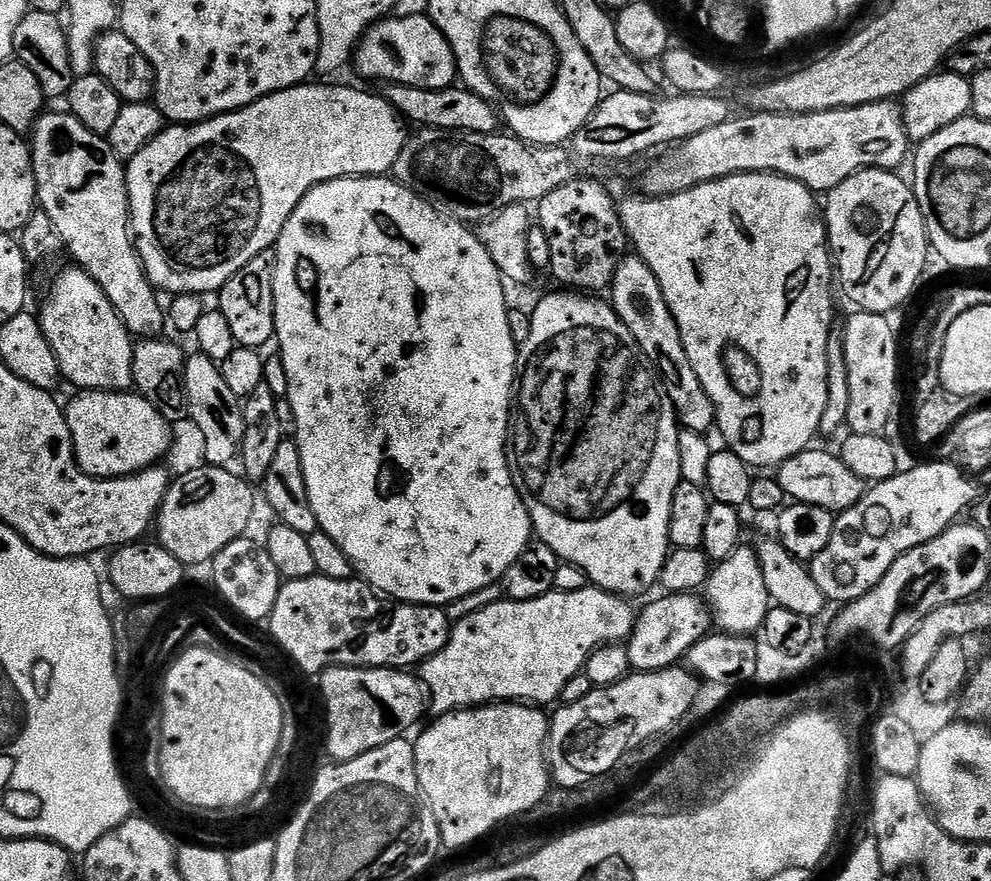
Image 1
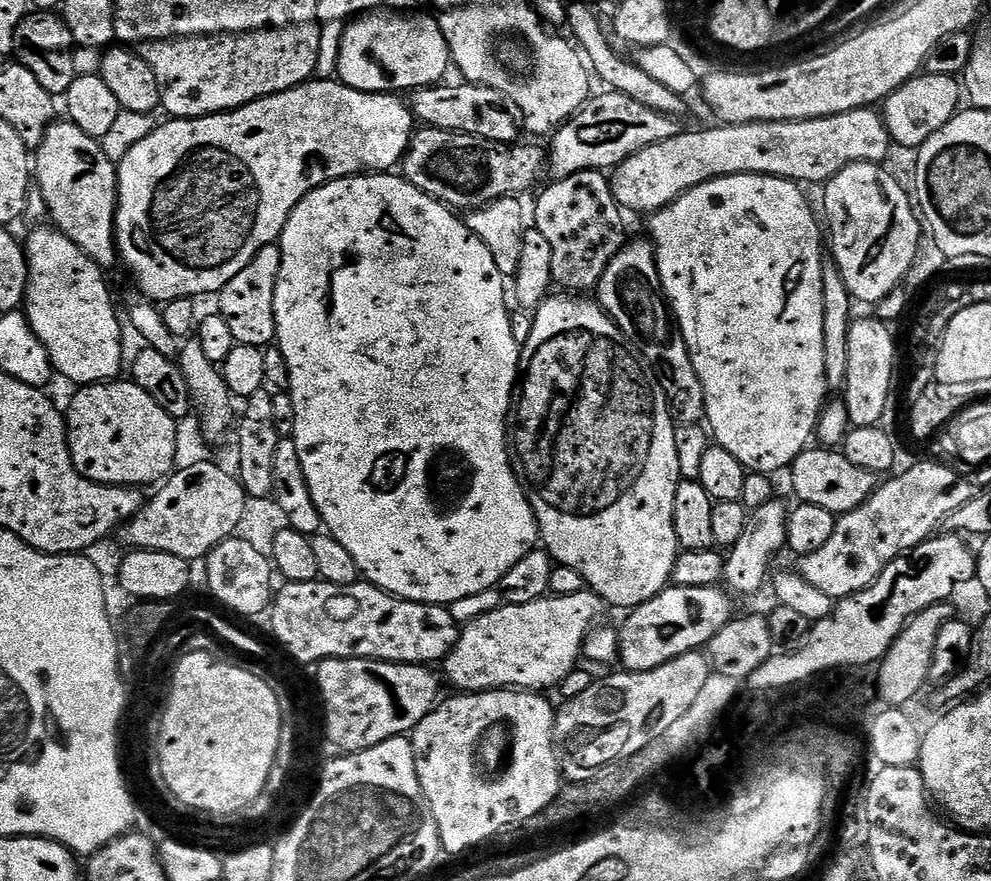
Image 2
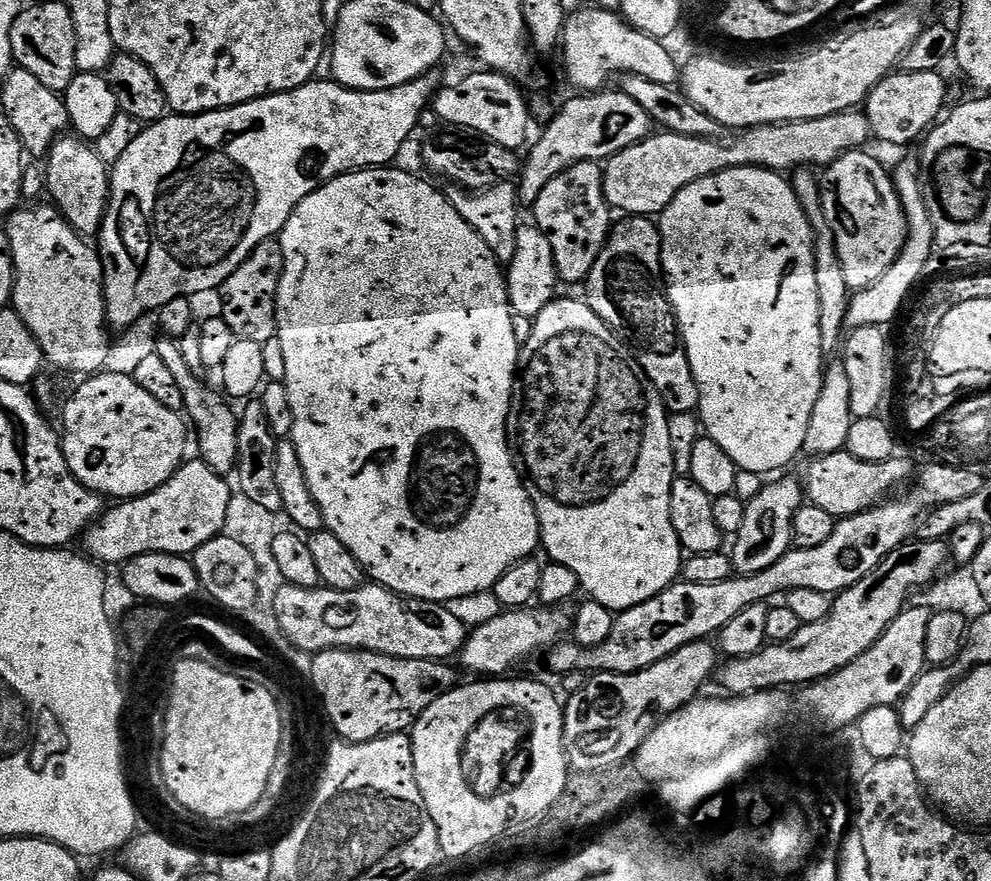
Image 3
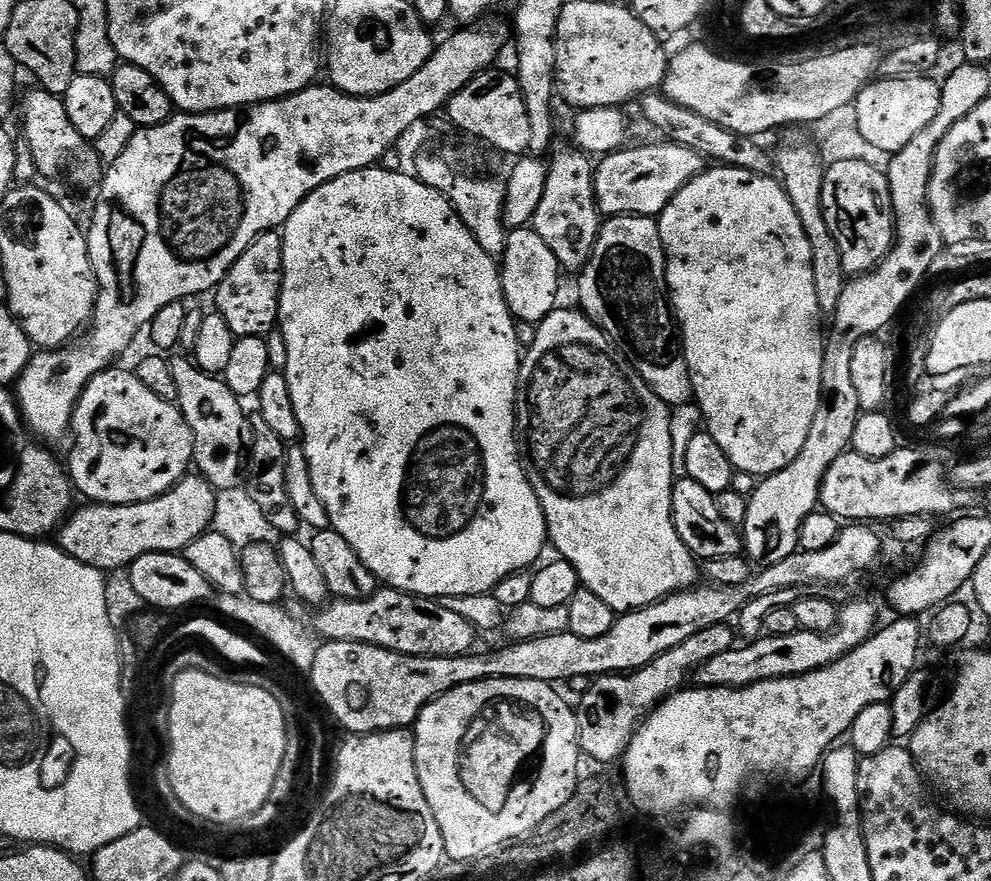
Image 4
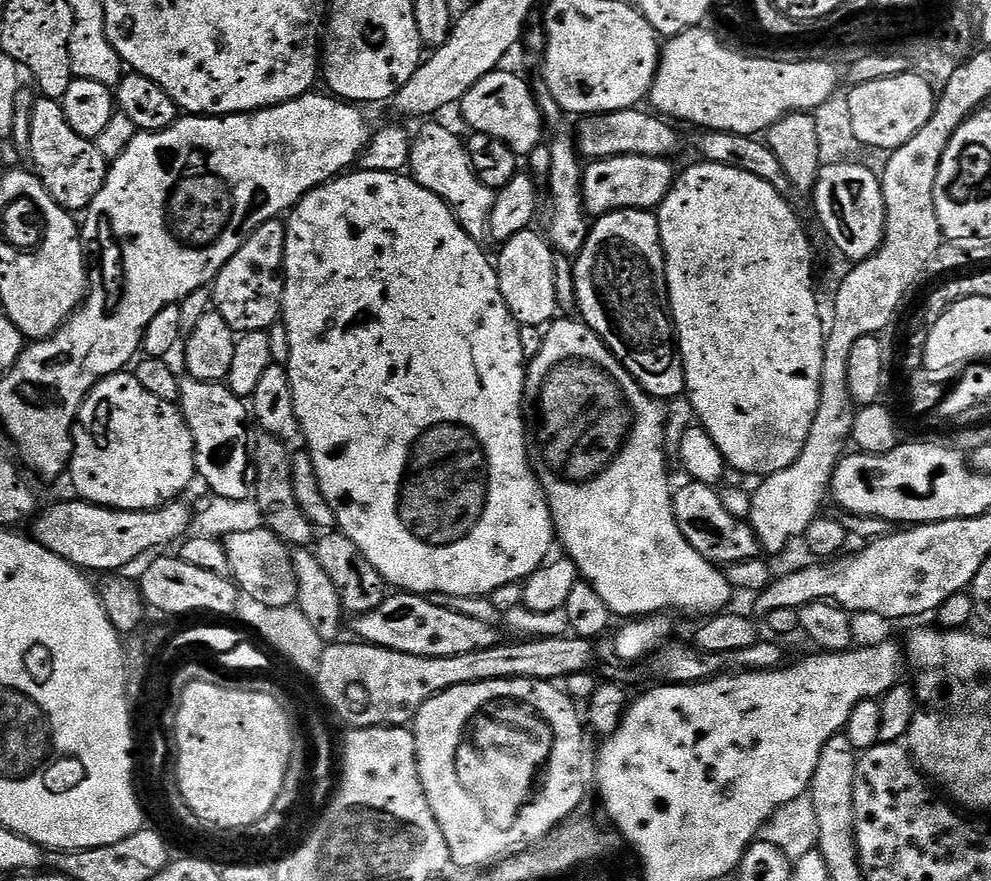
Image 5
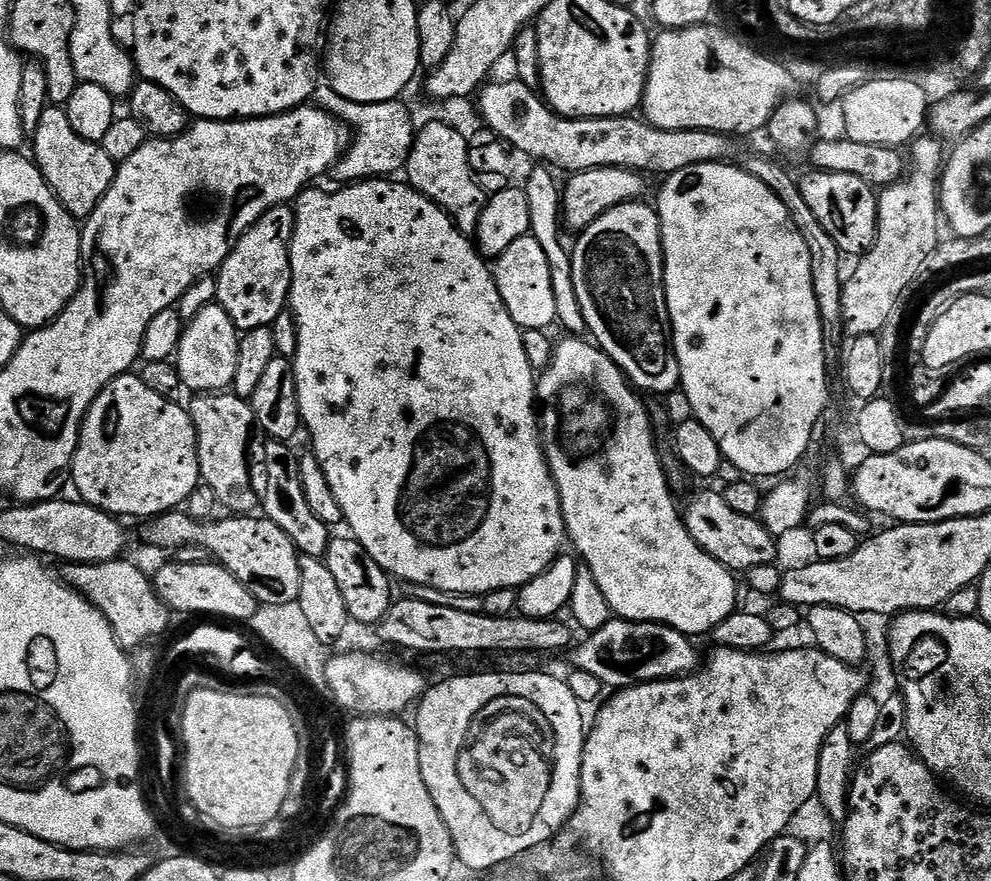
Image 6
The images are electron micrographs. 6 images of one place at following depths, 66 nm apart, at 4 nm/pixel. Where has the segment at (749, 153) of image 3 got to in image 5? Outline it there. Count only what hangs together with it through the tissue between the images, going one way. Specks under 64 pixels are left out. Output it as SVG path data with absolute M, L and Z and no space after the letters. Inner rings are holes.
M615 156L609 160L593 160L583 169L581 198L584 210L592 218L599 218L623 208L659 209L660 203L671 190L678 172L672 169L668 158L645 156Z

